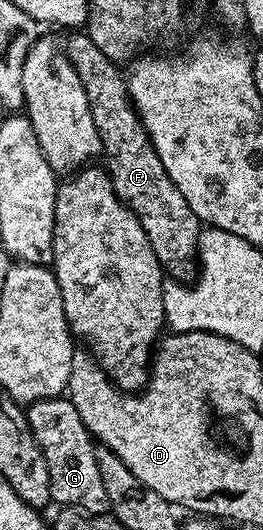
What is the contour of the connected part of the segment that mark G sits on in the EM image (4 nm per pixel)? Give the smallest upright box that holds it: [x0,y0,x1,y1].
[25,396,109,513]

